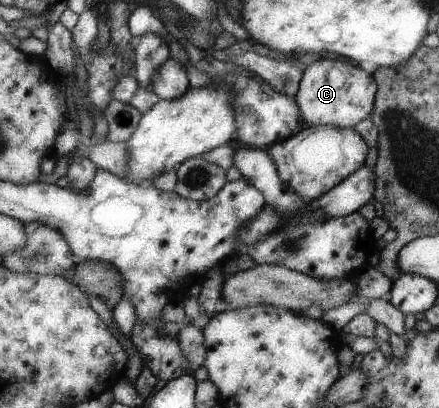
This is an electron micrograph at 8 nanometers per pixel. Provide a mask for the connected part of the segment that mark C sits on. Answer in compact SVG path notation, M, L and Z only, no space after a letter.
M322 60L305 69L296 100L301 106L302 119L311 126L331 124L337 129L352 128L374 111L378 83L373 69L355 67L337 60Z

